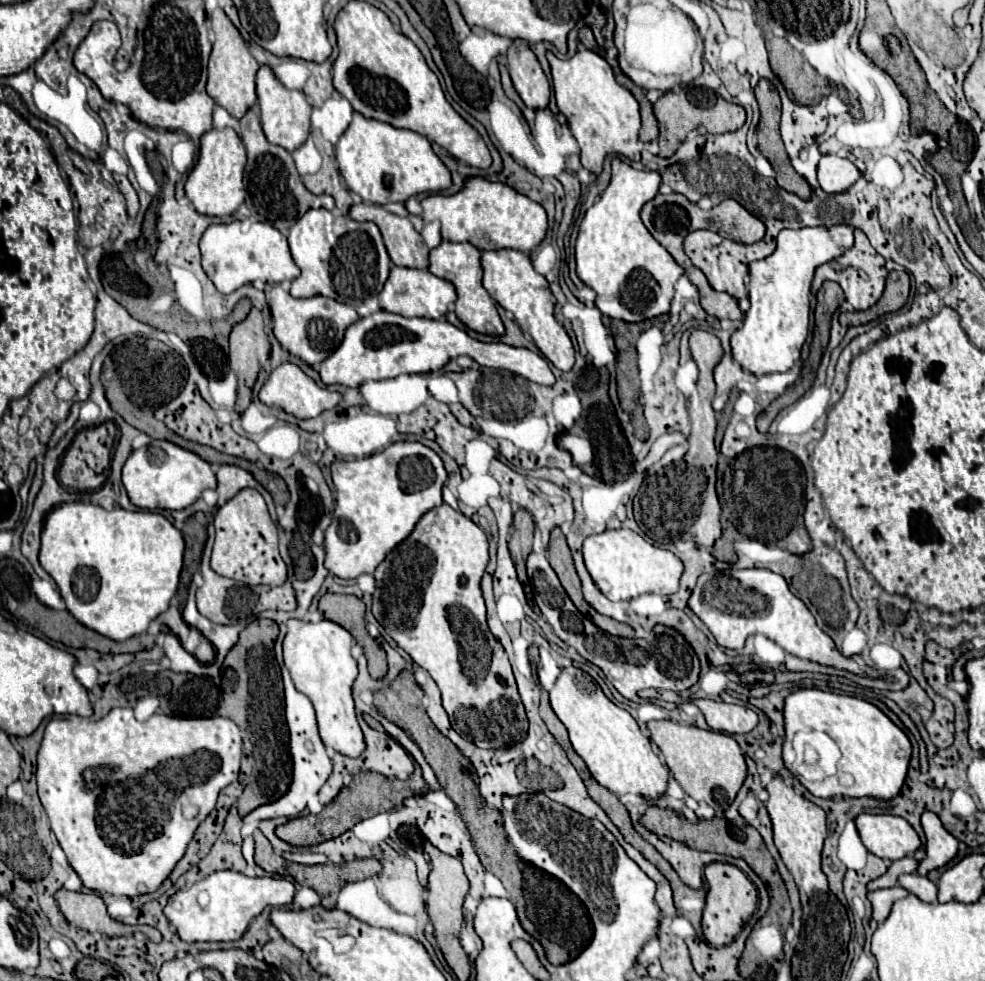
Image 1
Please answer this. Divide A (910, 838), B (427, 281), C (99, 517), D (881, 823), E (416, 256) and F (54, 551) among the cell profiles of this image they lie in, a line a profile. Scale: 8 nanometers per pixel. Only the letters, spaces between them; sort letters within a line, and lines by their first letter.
A D
B
C F
E

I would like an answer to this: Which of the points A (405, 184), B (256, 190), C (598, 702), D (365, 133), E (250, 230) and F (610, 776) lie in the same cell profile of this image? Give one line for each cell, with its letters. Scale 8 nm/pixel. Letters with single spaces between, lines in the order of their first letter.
A D
B
C F
E

